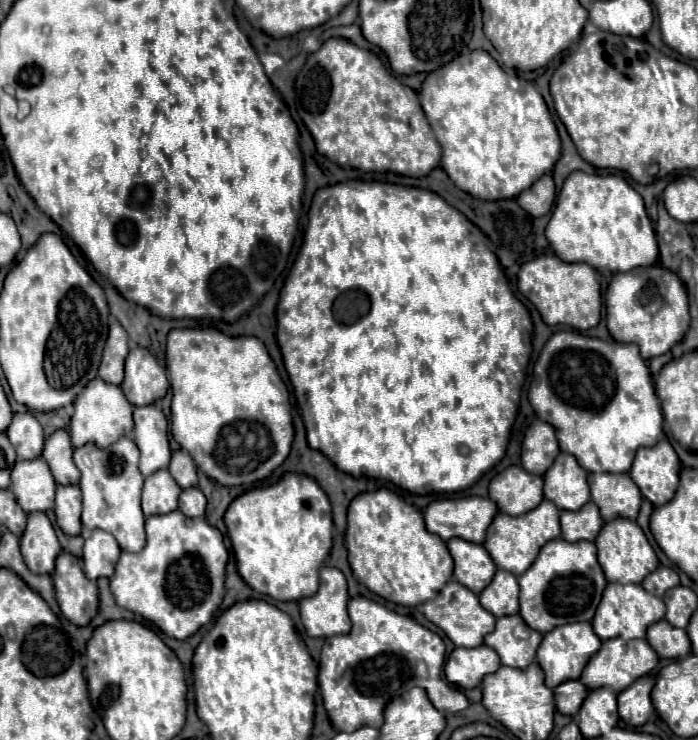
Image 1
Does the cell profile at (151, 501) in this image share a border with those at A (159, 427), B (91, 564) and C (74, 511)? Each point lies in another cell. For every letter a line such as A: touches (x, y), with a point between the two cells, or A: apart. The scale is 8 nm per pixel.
A: touches (155, 471)
B: apart
C: apart

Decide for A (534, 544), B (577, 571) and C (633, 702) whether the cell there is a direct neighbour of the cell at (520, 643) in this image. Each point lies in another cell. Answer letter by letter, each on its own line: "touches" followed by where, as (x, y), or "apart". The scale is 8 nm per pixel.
A: apart
B: touches (528, 624)
C: apart

